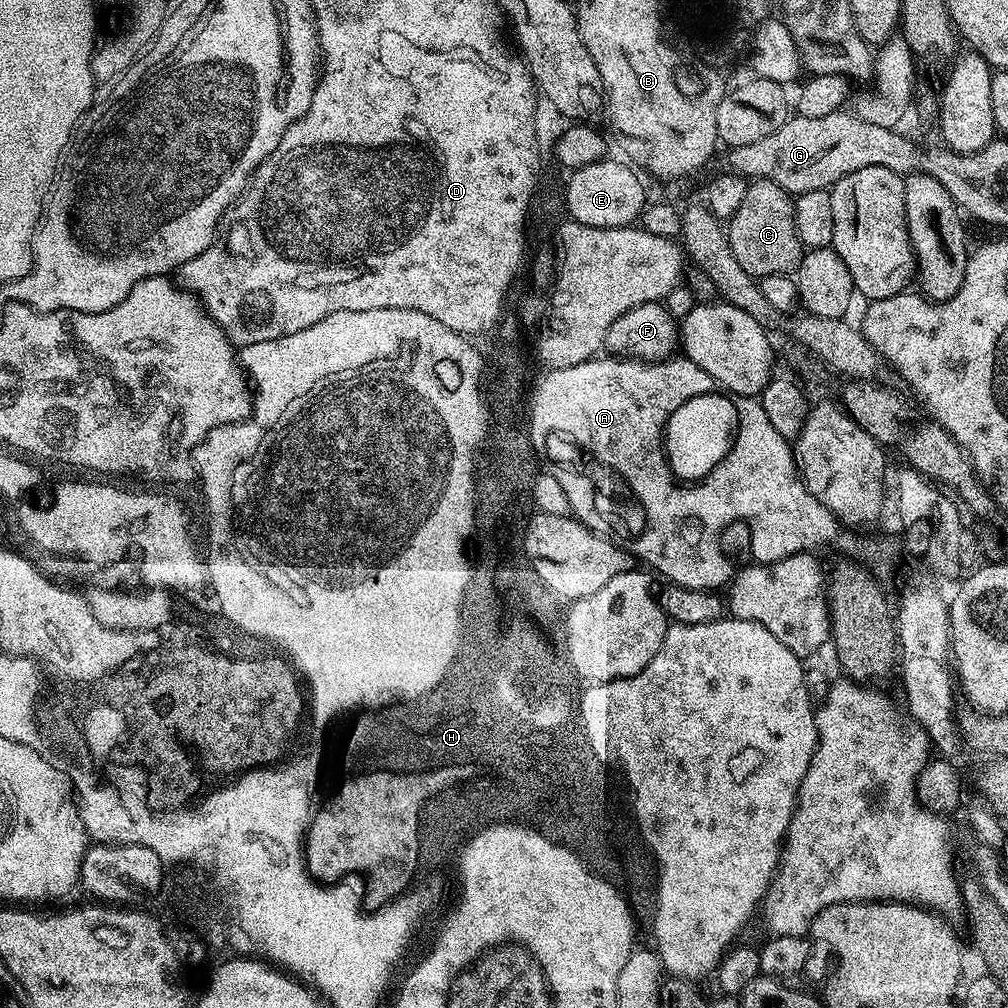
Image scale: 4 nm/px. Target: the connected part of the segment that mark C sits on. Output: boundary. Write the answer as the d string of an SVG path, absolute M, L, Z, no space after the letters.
M756 178L749 183L746 198L742 198L742 206L738 206L731 220L727 221L726 231L738 266L753 278L795 273L806 251L794 226L793 197L785 188L769 180Z

